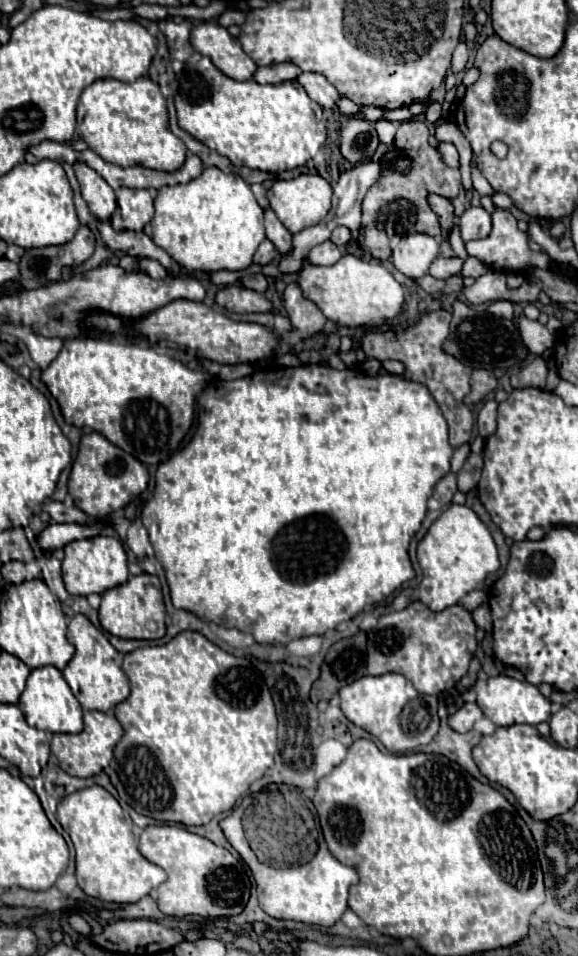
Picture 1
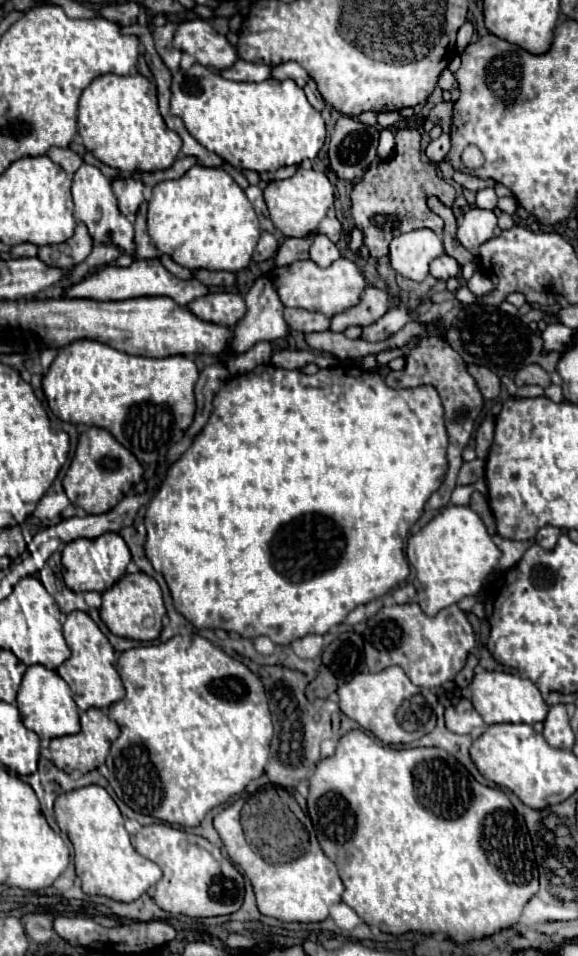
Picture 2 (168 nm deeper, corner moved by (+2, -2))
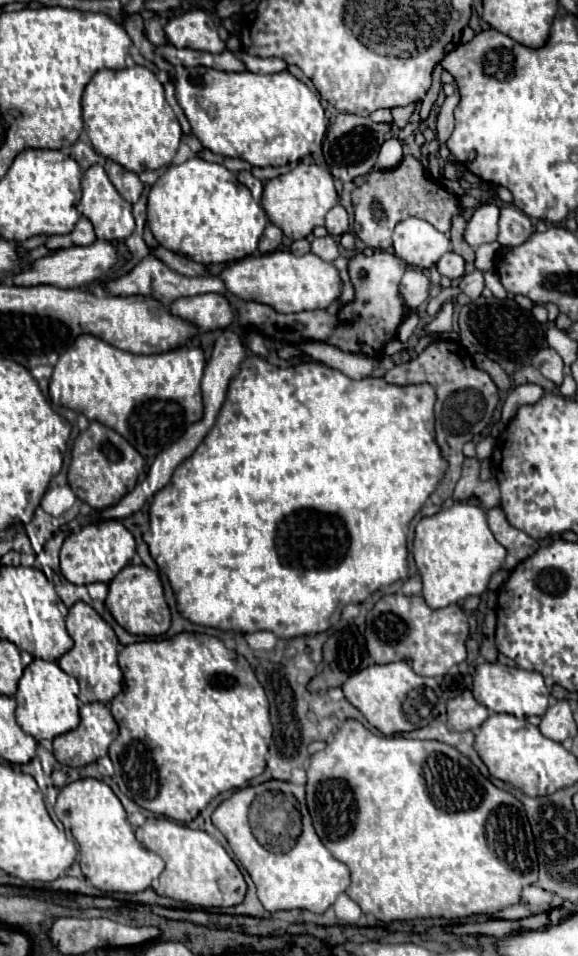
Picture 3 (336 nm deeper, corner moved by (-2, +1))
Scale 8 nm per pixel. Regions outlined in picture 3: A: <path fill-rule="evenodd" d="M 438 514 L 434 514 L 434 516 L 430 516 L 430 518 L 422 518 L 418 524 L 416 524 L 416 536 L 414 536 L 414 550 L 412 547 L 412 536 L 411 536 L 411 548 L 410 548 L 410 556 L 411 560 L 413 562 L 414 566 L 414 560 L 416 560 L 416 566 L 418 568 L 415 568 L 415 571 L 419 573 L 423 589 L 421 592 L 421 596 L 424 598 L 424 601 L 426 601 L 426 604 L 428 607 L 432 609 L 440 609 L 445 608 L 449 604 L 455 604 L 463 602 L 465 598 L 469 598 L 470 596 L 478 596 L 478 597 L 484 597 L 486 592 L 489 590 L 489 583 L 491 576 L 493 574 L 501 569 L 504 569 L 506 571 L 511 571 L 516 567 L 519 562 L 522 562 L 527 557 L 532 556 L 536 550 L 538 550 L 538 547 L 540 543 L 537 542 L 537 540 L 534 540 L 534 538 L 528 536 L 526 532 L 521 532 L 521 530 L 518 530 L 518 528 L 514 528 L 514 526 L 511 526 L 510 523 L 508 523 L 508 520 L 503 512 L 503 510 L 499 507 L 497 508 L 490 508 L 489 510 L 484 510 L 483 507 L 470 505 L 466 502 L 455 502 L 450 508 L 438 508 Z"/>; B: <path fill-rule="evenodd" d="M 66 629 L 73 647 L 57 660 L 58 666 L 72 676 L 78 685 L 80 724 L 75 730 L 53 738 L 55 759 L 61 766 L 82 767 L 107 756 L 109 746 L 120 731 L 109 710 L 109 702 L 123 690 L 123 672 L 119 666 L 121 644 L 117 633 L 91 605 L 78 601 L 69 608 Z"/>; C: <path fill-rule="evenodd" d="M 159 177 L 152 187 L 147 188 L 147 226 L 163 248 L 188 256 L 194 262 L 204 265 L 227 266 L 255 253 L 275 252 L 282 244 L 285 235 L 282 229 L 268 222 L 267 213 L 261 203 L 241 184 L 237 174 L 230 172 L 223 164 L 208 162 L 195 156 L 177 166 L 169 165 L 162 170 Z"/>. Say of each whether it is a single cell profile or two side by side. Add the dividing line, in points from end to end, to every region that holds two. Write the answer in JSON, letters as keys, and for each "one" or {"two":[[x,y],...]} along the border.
{"A":{"two":[[487,511],[486,519],[489,530],[506,550],[501,568]]},"B":{"two":[[81,705],[92,701],[101,701],[107,706]]},"C":{"two":[[268,222],[264,226],[259,238],[257,252]]}}

